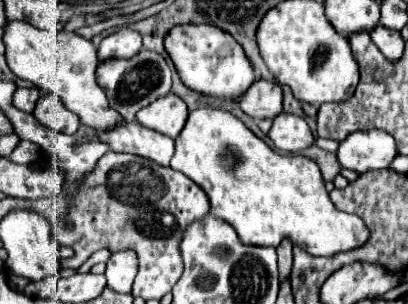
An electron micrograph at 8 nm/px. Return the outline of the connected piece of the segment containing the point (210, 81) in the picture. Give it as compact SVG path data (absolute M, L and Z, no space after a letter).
M176 25L164 37L164 49L168 51L182 83L192 91L238 101L254 81L254 69L240 45L232 35L214 25Z

